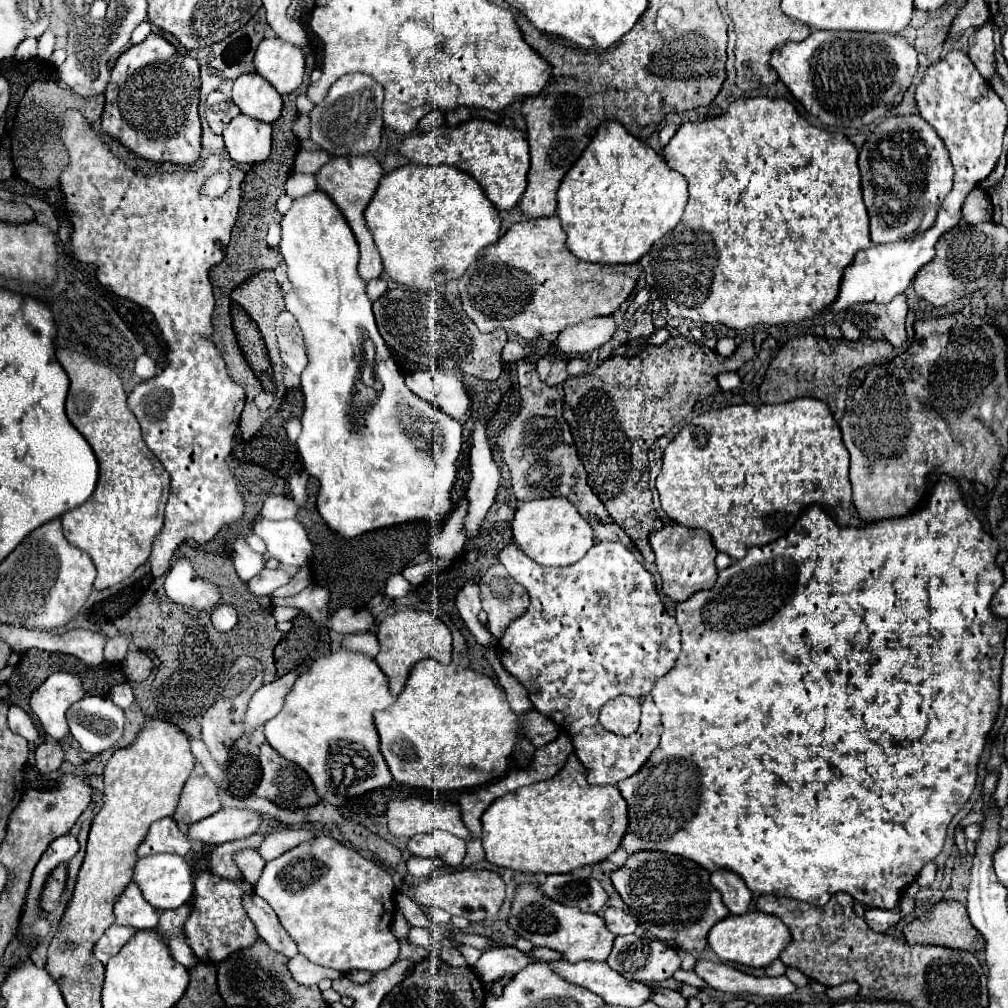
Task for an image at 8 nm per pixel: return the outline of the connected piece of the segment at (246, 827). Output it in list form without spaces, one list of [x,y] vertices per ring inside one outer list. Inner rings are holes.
[[[227,807],[213,813],[207,819],[201,819],[189,825],[189,839],[203,841],[209,845],[221,845],[235,839],[245,839],[261,827],[263,817],[249,809]]]

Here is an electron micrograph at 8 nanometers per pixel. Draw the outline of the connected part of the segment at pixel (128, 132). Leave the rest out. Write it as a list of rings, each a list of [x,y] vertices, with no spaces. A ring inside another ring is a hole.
[[[151,33],[143,43],[129,47],[115,61],[115,65],[111,69],[111,81],[109,81],[107,91],[105,91],[105,111],[103,111],[103,117],[101,117],[101,131],[113,135],[127,149],[135,151],[137,155],[141,155],[141,157],[145,157],[145,159],[149,159],[153,163],[171,161],[171,163],[181,163],[181,165],[193,165],[199,159],[199,153],[201,153],[201,123],[199,123],[199,115],[197,115],[197,105],[199,105],[199,63],[193,57],[185,55],[185,53],[177,53],[177,49],[169,41],[165,41],[161,35]]]

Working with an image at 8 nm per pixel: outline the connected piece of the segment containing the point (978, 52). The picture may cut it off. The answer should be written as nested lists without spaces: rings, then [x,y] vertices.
[[[989,25],[977,29],[969,37],[969,57],[979,69],[979,73],[991,81],[995,75],[995,45],[993,45],[993,29]]]

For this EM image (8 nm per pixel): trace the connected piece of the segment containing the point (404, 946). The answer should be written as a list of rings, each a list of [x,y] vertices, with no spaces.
[[[403,937],[403,939],[399,939],[399,943],[401,943],[401,953],[399,953],[399,957],[397,957],[397,961],[399,961],[399,959],[409,959],[409,961],[413,961],[413,963],[417,963],[417,961],[421,961],[421,959],[425,959],[425,957],[429,955],[429,951],[427,951],[427,949],[423,949],[423,947],[415,947],[415,945],[411,945],[411,943],[407,941],[407,937]]]

